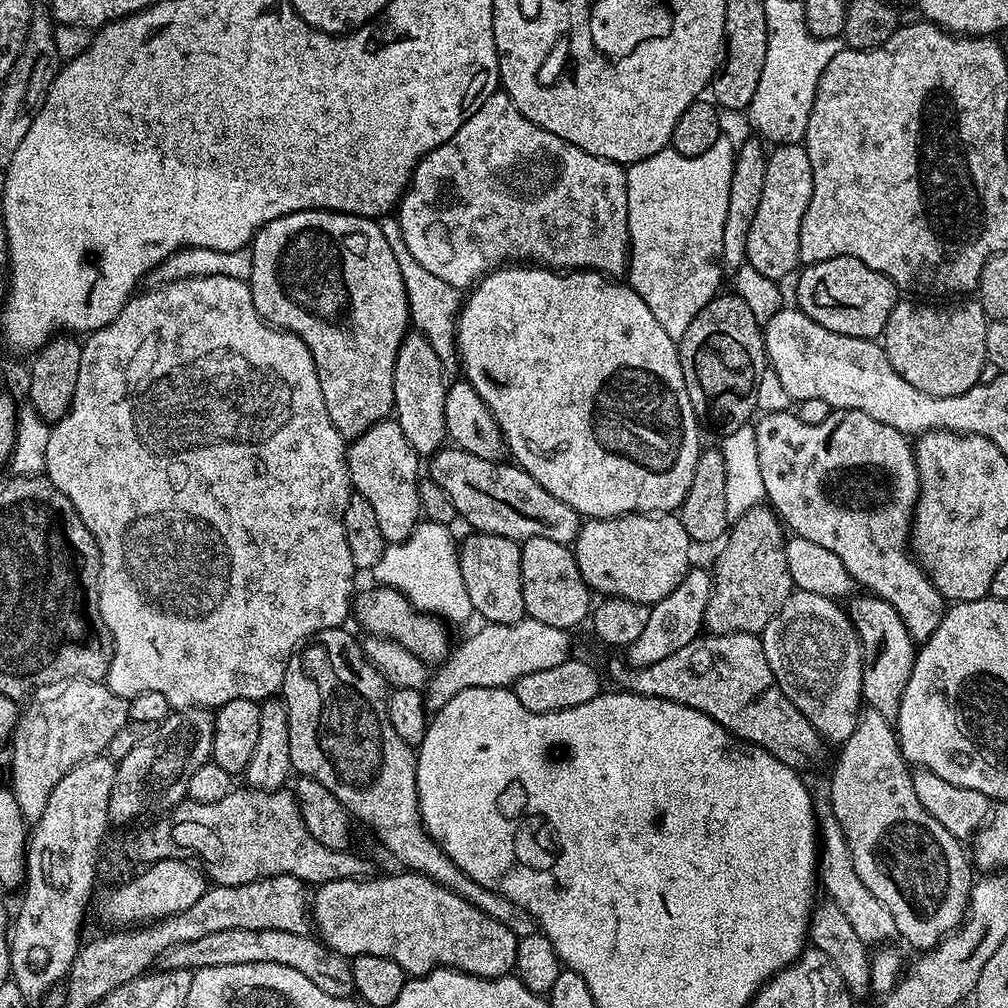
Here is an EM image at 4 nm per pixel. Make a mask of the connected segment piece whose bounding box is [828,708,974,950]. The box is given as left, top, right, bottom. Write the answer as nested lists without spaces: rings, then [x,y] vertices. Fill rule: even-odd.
[[[865,709],[858,726],[854,726],[854,734],[839,745],[838,752],[840,761],[832,772],[828,792],[832,795],[830,803],[834,818],[838,818],[842,834],[846,834],[854,858],[854,870],[858,870],[858,876],[874,898],[890,910],[897,933],[901,937],[904,935],[905,942],[920,948],[916,950],[930,949],[959,926],[968,910],[968,893],[974,883],[969,857],[965,849],[964,852],[960,849],[963,848],[961,841],[952,836],[942,822],[933,818],[922,802],[918,802],[910,765],[900,753],[900,741],[896,739],[893,721],[883,718],[874,709]]]

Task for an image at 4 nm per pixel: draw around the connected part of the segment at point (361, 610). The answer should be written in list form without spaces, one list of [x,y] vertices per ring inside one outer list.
[[[372,586],[369,592],[359,596],[360,593],[354,600],[354,620],[356,616],[357,622],[365,628],[365,633],[390,638],[406,646],[410,654],[418,654],[418,658],[422,658],[429,666],[436,666],[447,660],[450,643],[448,644],[448,632],[444,629],[447,628],[445,621],[417,612],[415,606],[396,588]]]

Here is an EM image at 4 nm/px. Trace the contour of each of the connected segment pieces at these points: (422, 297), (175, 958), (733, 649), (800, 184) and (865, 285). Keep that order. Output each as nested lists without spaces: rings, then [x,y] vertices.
[[[389,214],[379,217],[378,223],[382,230],[382,238],[386,238],[386,242],[390,242],[390,250],[394,250],[394,259],[398,262],[398,270],[402,270],[402,282],[406,286],[411,327],[422,333],[430,342],[430,346],[434,346],[434,354],[438,354],[445,369],[452,370],[452,367],[455,369],[458,364],[456,318],[460,314],[462,303],[461,289],[450,286],[450,282],[442,282],[442,278],[438,278],[435,274],[430,274],[430,270],[426,270],[426,266],[422,266],[422,262],[418,262],[418,258],[414,258],[414,254],[410,254],[410,250],[406,246],[406,238],[402,238],[399,215]]]
[[[218,930],[214,934],[205,934],[203,938],[197,938],[195,942],[182,942],[178,946],[170,946],[166,954],[162,954],[158,961],[159,971],[170,970],[195,970],[198,968],[209,968],[210,966],[238,966],[239,964],[253,964],[254,962],[274,962],[278,966],[290,966],[292,970],[298,970],[300,974],[306,974],[318,990],[338,998],[349,998],[355,993],[354,974],[351,963],[345,957],[339,956],[337,952],[326,947],[315,935],[312,934],[290,934],[288,930]]]
[[[731,632],[717,636],[704,634],[691,644],[682,646],[682,650],[674,650],[674,654],[662,658],[662,662],[654,662],[641,668],[626,666],[625,661],[620,660],[613,662],[612,676],[620,683],[617,685],[621,689],[643,696],[666,698],[704,712],[732,736],[745,740],[747,744],[756,744],[759,748],[764,748],[774,754],[774,758],[794,769],[803,769],[804,760],[816,760],[824,752],[825,741],[814,730],[814,726],[810,726],[802,710],[798,710],[798,706],[794,706],[794,702],[790,702],[790,698],[786,698],[786,694],[782,694],[782,690],[774,683],[770,662],[766,662],[764,641],[759,635],[751,632]]]
[[[803,143],[775,145],[768,152],[762,203],[746,237],[746,263],[766,278],[780,282],[783,276],[791,277],[797,271],[800,264],[798,234],[802,234],[802,218],[806,218],[806,206],[810,206],[813,194],[814,170],[810,170],[810,158]]]
[[[839,256],[826,262],[810,264],[803,271],[795,277],[795,303],[801,312],[814,318],[818,326],[834,330],[834,334],[863,340],[883,337],[886,318],[890,318],[890,310],[894,310],[898,299],[896,284],[890,282],[886,274],[870,270],[866,262],[858,262],[858,258],[853,256]]]

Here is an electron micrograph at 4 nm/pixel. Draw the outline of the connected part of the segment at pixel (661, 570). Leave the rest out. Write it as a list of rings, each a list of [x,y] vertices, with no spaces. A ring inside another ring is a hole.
[[[631,512],[629,516],[611,516],[605,520],[585,519],[576,535],[574,551],[578,570],[593,593],[604,598],[617,596],[651,606],[666,598],[666,594],[670,594],[688,577],[694,545],[679,515]]]

